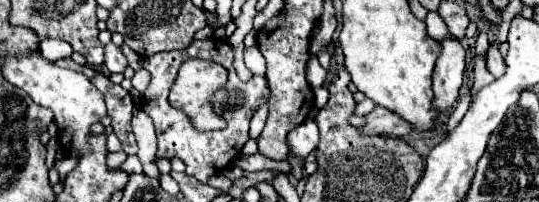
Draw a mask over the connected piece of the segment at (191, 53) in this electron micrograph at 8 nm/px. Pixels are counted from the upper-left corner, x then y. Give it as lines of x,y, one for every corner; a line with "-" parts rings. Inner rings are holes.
207,39
207,41
193,41
185,51
165,51
165,53
155,53
151,57
147,57
143,61
143,69
147,69
151,73
151,81
143,93
143,101
141,107
143,111
153,119
155,123
155,133
159,139
159,151
157,157
181,157
187,165
187,175
193,175
197,181
207,183
207,179
221,169
221,165
229,165
237,155
239,149
243,149
243,145
249,139
249,121
255,115
255,111
269,101
269,85
265,77
251,77
251,81
243,83
235,69
233,69
233,49
229,43
225,43
223,39
-
189,57
201,57
201,59
209,59
215,61
219,65
223,65
227,69
227,83
221,89
221,95
215,95
213,101
213,109
227,121
225,129
221,131
211,131
211,133
199,133
189,117
185,117
185,113
173,109
167,101
169,95
169,87
171,81
175,79
177,71
179,71
179,61
185,61

